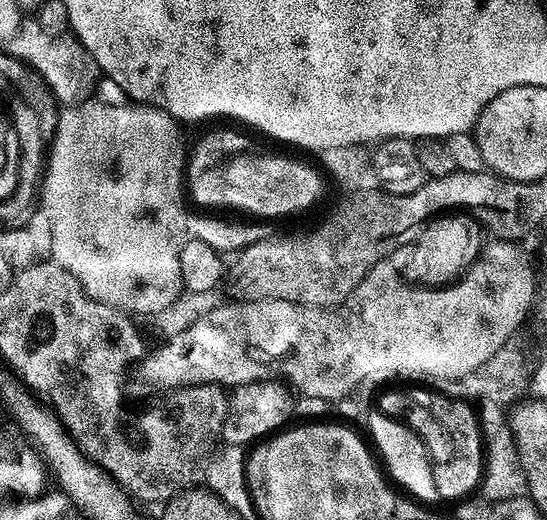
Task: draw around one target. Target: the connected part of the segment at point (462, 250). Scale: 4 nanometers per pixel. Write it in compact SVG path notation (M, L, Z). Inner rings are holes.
M444 214L419 229L418 235L403 245L402 275L410 290L442 289L457 285L469 268L485 253L486 232L479 220L467 214Z

